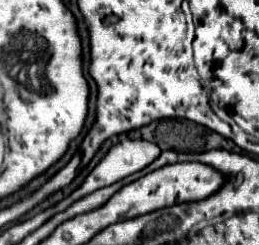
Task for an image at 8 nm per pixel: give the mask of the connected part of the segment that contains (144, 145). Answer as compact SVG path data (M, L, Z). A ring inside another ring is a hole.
M125 140L121 144L115 144L107 152L107 156L99 162L99 166L95 166L95 170L85 178L85 182L69 196L69 200L77 202L77 198L81 196L87 196L99 188L111 186L123 180L125 176L143 170L159 154L161 154L159 146L147 140Z

